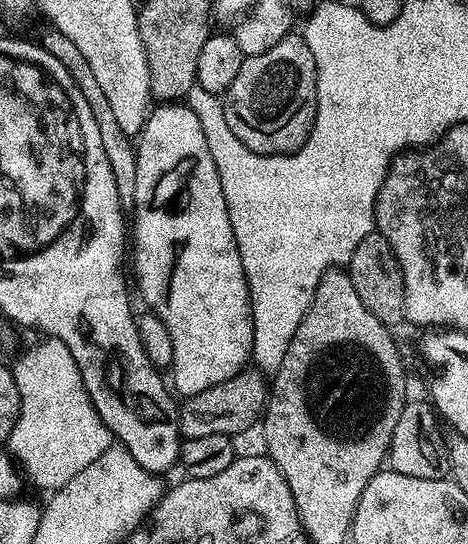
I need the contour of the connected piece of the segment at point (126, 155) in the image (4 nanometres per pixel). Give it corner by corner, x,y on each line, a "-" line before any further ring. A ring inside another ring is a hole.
49,28
48,34
42,38
42,44
66,71
70,71
70,79
82,91
82,96
86,103
90,103
90,111
94,115
94,123
98,123
98,135
102,135
102,151
106,151
106,159
110,163
110,171
114,171
114,179
118,187
120,204
124,207
135,206
136,203
136,147
133,138
122,127
118,125
118,119
114,116
114,111
110,108
110,102
102,92
102,87
98,84
98,78
94,75
94,70
90,68
90,63
86,63
86,58
82,56
82,51
78,51
78,46
66,35
62,35
57,29

